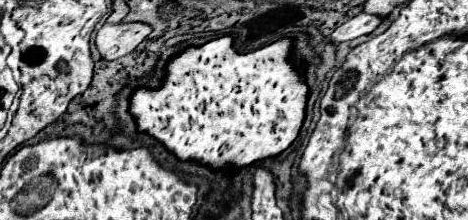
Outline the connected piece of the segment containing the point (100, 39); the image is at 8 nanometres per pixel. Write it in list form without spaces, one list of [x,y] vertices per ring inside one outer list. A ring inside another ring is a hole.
[[[121,22],[121,24],[103,24],[95,36],[95,46],[105,60],[117,60],[133,52],[147,36],[151,26],[145,22]]]

